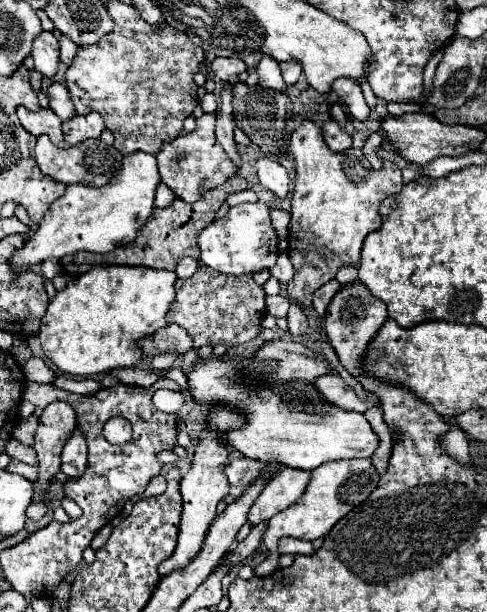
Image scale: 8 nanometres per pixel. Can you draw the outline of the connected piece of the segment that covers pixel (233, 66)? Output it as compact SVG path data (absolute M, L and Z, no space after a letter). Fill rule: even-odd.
M215 57L211 63L211 73L221 81L229 81L231 77L243 73L245 69L247 65L237 57Z

